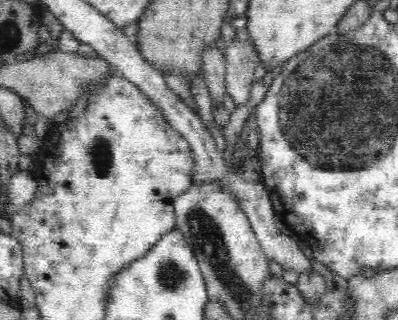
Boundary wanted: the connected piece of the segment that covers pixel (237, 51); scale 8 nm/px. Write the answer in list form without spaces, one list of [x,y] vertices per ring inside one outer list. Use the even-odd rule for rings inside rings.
[[[237,29],[233,42],[224,46],[226,93],[236,107],[241,107],[248,103],[251,83],[256,81],[257,53],[253,51],[253,44],[246,29]]]

